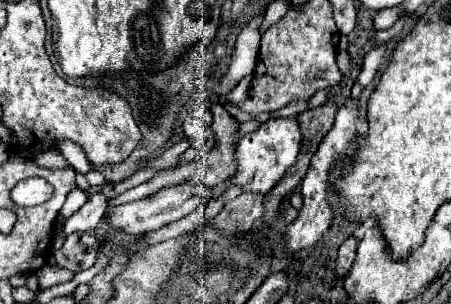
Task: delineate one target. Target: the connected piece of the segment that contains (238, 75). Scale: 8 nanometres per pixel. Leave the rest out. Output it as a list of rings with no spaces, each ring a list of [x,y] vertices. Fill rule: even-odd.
[[[256,17],[254,21],[250,21],[248,25],[244,25],[242,33],[238,35],[236,41],[236,51],[232,55],[232,61],[228,65],[226,75],[222,77],[220,87],[216,89],[218,95],[226,95],[232,87],[236,87],[236,83],[254,71],[256,67],[256,59],[258,59],[258,49],[260,49],[260,23],[262,17]]]

